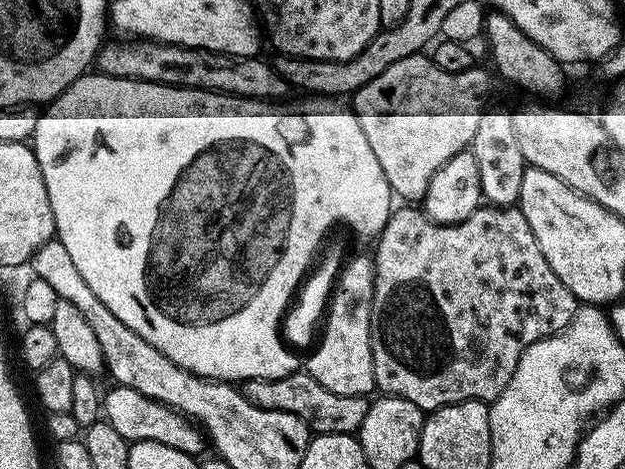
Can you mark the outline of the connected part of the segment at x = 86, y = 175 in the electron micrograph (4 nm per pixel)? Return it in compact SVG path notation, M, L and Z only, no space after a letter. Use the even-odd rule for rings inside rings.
M89 72L83 74L70 88L62 91L40 114L30 145L36 153L38 168L42 168L42 180L46 180L46 192L50 192L50 208L54 208L55 237L66 244L74 265L86 284L130 328L138 332L146 344L154 344L162 356L174 364L186 368L199 378L211 378L218 382L242 384L251 378L281 378L297 373L302 362L293 351L287 350L277 339L274 328L284 310L284 298L292 290L292 282L300 278L312 246L320 234L333 229L337 224L352 222L353 235L361 234L375 239L388 223L394 209L394 195L362 132L362 124L351 109L308 110L305 114L283 114L280 110L228 110L223 97L207 90L186 90L182 86L163 86L157 82L135 82L133 78L115 78L109 74Z

